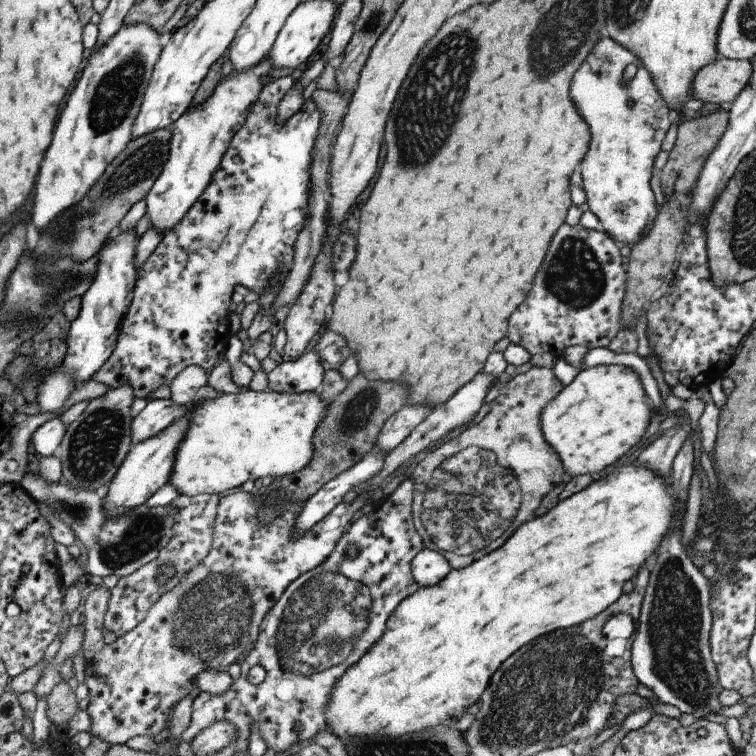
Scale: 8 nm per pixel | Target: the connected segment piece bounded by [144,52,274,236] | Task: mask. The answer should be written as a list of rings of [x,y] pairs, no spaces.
[[[267,52],[267,56],[254,67],[233,71],[223,77],[203,102],[188,107],[175,122],[171,123],[167,160],[144,196],[146,214],[151,220],[149,228],[157,229],[163,236],[179,222],[187,209],[199,198],[217,170],[229,141],[246,121],[246,116],[258,99],[260,90],[267,84],[267,74],[272,68],[274,66]]]

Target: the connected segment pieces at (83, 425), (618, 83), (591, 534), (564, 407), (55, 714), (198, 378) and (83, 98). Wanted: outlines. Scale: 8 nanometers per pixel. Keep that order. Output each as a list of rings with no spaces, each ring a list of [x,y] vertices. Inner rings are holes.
[[[130,386],[107,389],[103,396],[91,399],[85,409],[68,425],[57,448],[61,464],[61,480],[74,489],[101,492],[115,476],[129,450],[129,408],[134,396]]]
[[[599,36],[588,54],[577,67],[569,86],[571,102],[590,134],[587,150],[579,163],[586,203],[580,206],[570,203],[565,223],[577,224],[581,214],[590,210],[619,246],[631,246],[651,228],[658,211],[649,178],[653,158],[669,128],[668,106],[639,57],[611,38]],[[631,62],[636,65],[635,74],[628,82],[623,82],[623,70]]]
[[[634,462],[627,466],[619,466],[605,478],[601,478],[598,481],[593,481],[589,486],[586,486],[583,490],[576,492],[573,496],[566,498],[565,500],[559,501],[553,508],[550,508],[545,514],[541,516],[535,517],[531,519],[527,519],[523,524],[520,524],[514,531],[511,536],[509,536],[509,540],[506,540],[501,548],[497,548],[497,550],[492,550],[482,556],[481,558],[474,560],[471,564],[464,566],[460,569],[450,569],[450,571],[443,577],[443,580],[440,580],[437,584],[433,586],[418,586],[415,589],[415,592],[412,592],[409,596],[406,596],[399,604],[393,609],[393,612],[390,614],[390,618],[386,620],[386,628],[383,629],[383,634],[371,645],[371,648],[368,648],[360,657],[359,660],[356,660],[352,665],[349,665],[345,672],[335,682],[332,682],[331,690],[328,692],[328,697],[325,701],[324,708],[324,717],[326,720],[326,725],[328,726],[329,732],[333,733],[337,738],[343,742],[349,741],[350,739],[355,739],[356,737],[371,736],[371,735],[385,735],[387,736],[403,736],[403,734],[407,734],[407,732],[417,732],[417,730],[423,730],[423,728],[435,728],[435,727],[444,727],[447,724],[455,724],[465,714],[467,708],[471,706],[473,703],[477,703],[479,701],[482,692],[486,690],[487,685],[489,684],[491,675],[493,672],[497,670],[497,666],[505,660],[505,658],[509,658],[509,654],[513,654],[517,648],[521,648],[523,644],[527,644],[527,642],[531,642],[533,638],[537,638],[537,636],[541,636],[541,634],[545,634],[545,632],[551,632],[551,630],[567,628],[568,626],[576,625],[577,622],[583,622],[587,620],[587,618],[593,618],[597,616],[599,612],[605,610],[607,606],[611,604],[611,602],[615,602],[617,597],[622,593],[621,586],[623,582],[631,578],[641,566],[641,563],[644,560],[647,560],[651,555],[653,555],[653,550],[656,550],[657,546],[659,546],[659,540],[661,540],[661,536],[669,530],[669,526],[673,526],[673,520],[677,522],[679,520],[679,526],[681,526],[681,520],[683,520],[683,512],[685,509],[679,509],[677,505],[674,504],[675,501],[672,500],[669,490],[669,484],[665,484],[665,481],[660,479],[657,475],[652,473],[650,470],[646,468],[636,466]]]
[[[605,365],[605,366],[589,366],[589,368],[583,369],[581,372],[577,373],[577,376],[573,380],[564,385],[561,389],[561,392],[555,396],[554,399],[551,399],[546,405],[545,408],[541,411],[540,414],[540,429],[542,430],[542,435],[544,439],[551,445],[551,448],[554,450],[554,453],[558,456],[558,459],[561,461],[564,472],[569,474],[571,477],[575,475],[589,475],[593,472],[599,472],[603,470],[605,466],[611,466],[619,456],[623,456],[631,446],[635,446],[637,442],[643,436],[648,434],[650,430],[650,417],[649,417],[649,406],[646,406],[646,392],[643,390],[643,385],[641,384],[640,378],[625,365]]]
[[[66,682],[57,683],[46,696],[45,714],[51,724],[66,723],[77,710],[77,700]]]
[[[186,366],[168,386],[170,388],[170,399],[179,406],[187,406],[195,398],[195,392],[206,384],[206,380],[207,374],[201,367]]]
[[[123,22],[109,40],[90,52],[87,64],[81,70],[81,76],[76,78],[73,90],[67,94],[63,110],[59,112],[53,138],[43,154],[37,172],[30,222],[39,229],[39,233],[55,216],[77,204],[85,196],[89,187],[92,187],[92,184],[103,174],[107,165],[126,147],[127,141],[131,140],[133,121],[139,112],[152,68],[162,51],[163,39],[160,33],[147,23],[126,25]]]

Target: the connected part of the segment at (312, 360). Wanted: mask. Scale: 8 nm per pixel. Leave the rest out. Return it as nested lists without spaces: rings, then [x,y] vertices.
[[[312,349],[296,359],[278,362],[266,373],[268,390],[276,393],[317,393],[323,372],[319,357]]]

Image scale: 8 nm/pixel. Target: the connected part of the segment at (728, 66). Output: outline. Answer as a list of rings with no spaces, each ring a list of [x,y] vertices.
[[[716,58],[702,66],[691,79],[692,98],[711,104],[731,102],[745,86],[751,65],[745,59]]]

